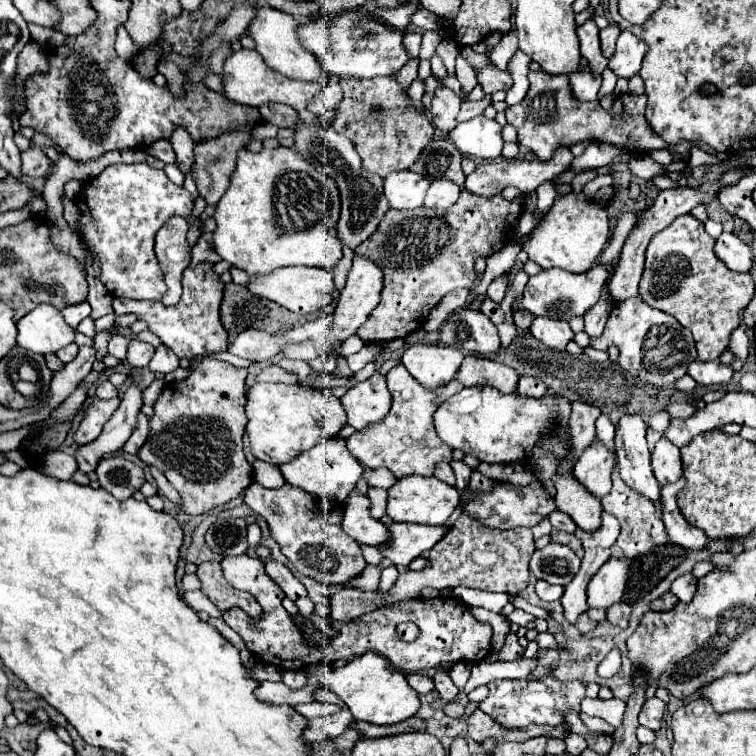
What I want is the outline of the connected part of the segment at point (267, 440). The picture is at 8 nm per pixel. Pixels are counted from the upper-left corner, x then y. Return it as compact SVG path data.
M254 384L246 398L248 438L252 454L270 464L284 464L298 454L310 450L326 438L338 436L346 424L346 414L338 398L318 388L302 388L288 384Z

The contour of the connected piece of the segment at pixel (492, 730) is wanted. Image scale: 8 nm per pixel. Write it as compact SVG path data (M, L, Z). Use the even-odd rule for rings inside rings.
M480 708L468 718L468 736L476 742L484 742L486 738L494 738L496 742L524 742L532 736L566 736L566 724L560 724L556 728L550 726L524 726L520 730L508 730L502 728L494 718L484 714Z

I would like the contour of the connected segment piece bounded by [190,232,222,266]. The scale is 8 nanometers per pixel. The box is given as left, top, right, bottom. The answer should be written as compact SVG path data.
M206 232L206 234L202 234L200 238L198 238L198 242L194 244L194 248L192 248L192 264L190 266L194 266L194 264L200 264L200 262L212 262L212 264L216 264L216 262L220 262L222 258L216 254L216 250L212 248L212 232Z

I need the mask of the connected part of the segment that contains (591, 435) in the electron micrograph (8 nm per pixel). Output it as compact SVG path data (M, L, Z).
M572 402L572 414L570 414L570 430L572 430L572 454L564 464L560 466L562 472L570 470L578 456L584 452L584 448L596 438L594 422L600 416L600 410L586 404L586 402Z

